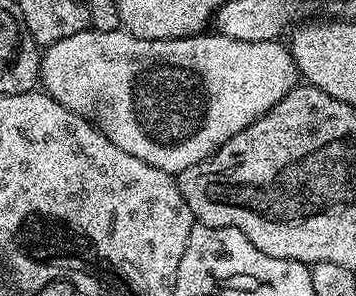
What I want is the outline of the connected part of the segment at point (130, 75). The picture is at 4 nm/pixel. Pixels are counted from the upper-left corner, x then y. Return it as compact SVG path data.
M89 27L77 35L69 35L69 39L61 39L57 43L46 46L39 59L39 81L42 92L50 95L57 103L61 103L61 107L65 107L91 122L110 141L117 143L117 147L121 151L129 151L129 155L137 155L137 159L172 175L183 173L189 167L201 163L205 158L212 157L230 137L245 131L245 127L249 127L258 117L267 114L290 89L295 88L299 80L299 69L295 65L291 50L282 40L245 43L241 39L224 37L218 31L204 31L196 33L193 37L179 37L168 41L150 41L135 37L122 28L113 31L97 31Z

